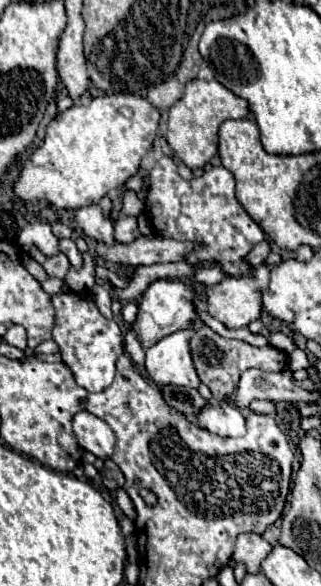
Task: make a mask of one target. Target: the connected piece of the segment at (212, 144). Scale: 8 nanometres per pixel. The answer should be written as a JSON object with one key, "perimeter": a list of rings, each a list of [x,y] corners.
{"perimeter":[[[191,80],[185,86],[185,96],[169,110],[169,126],[165,132],[165,140],[169,142],[175,156],[185,162],[191,170],[203,168],[217,154],[217,132],[225,120],[247,118],[249,108],[247,102],[235,96],[217,80]]]}

